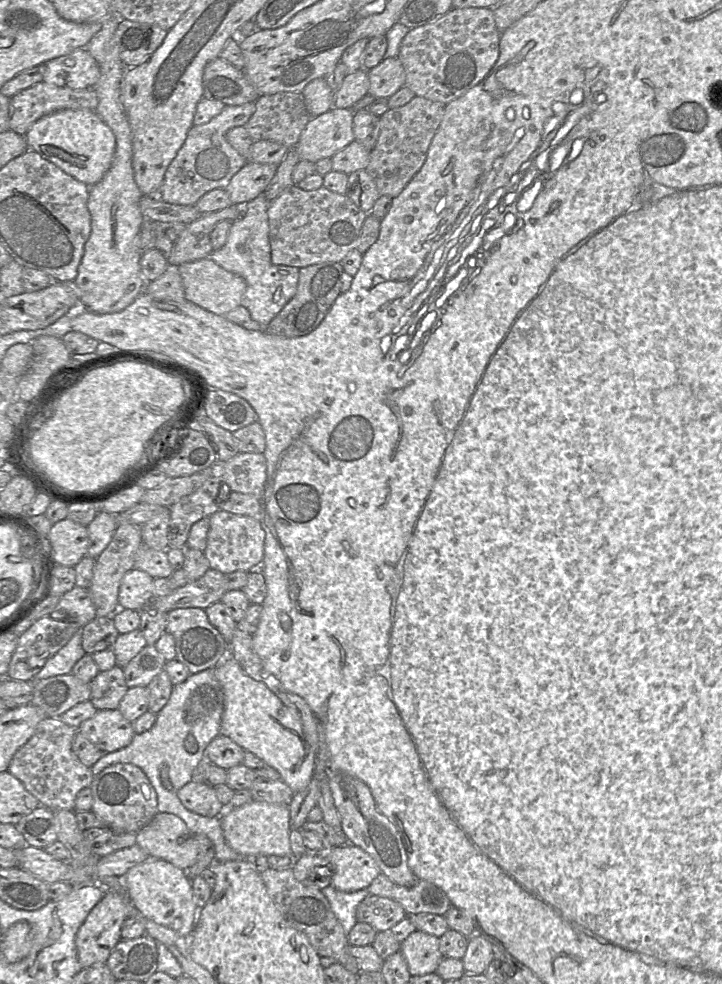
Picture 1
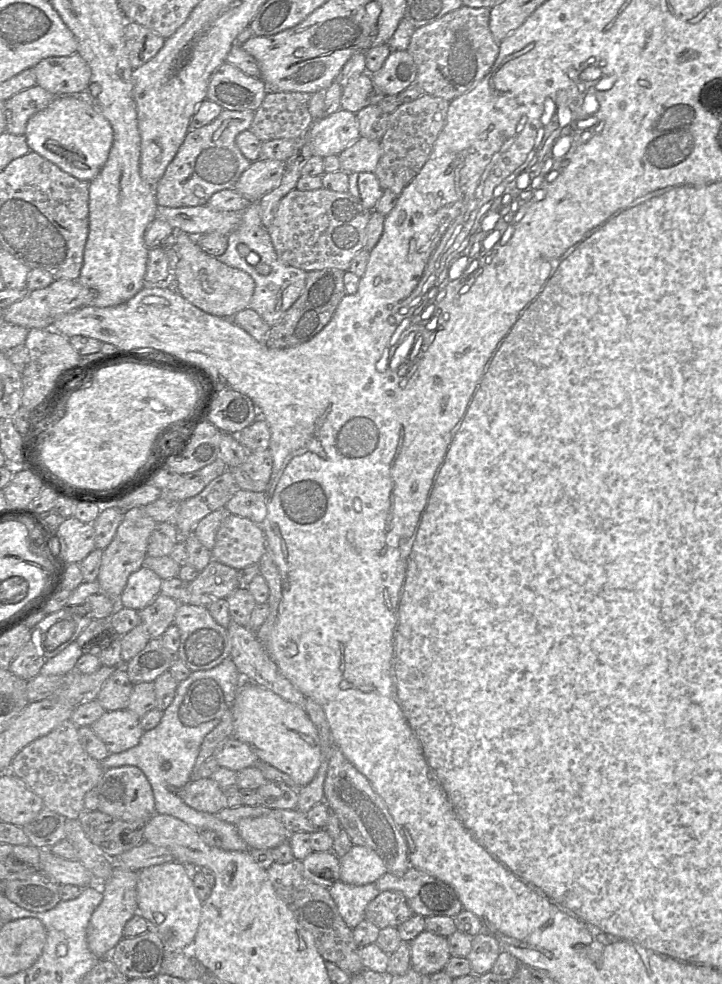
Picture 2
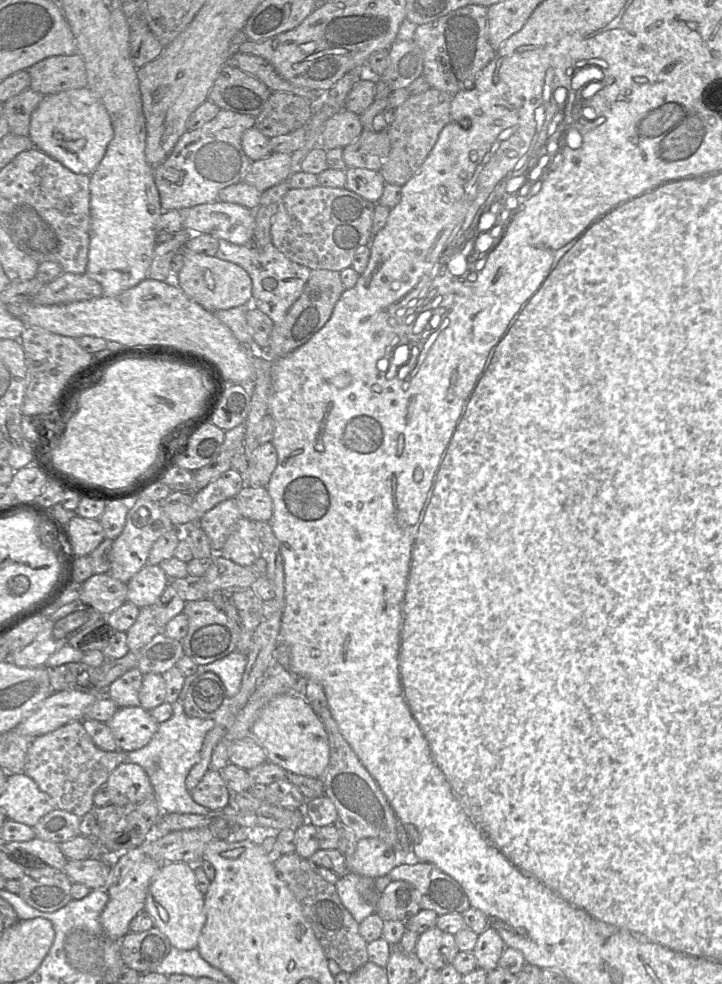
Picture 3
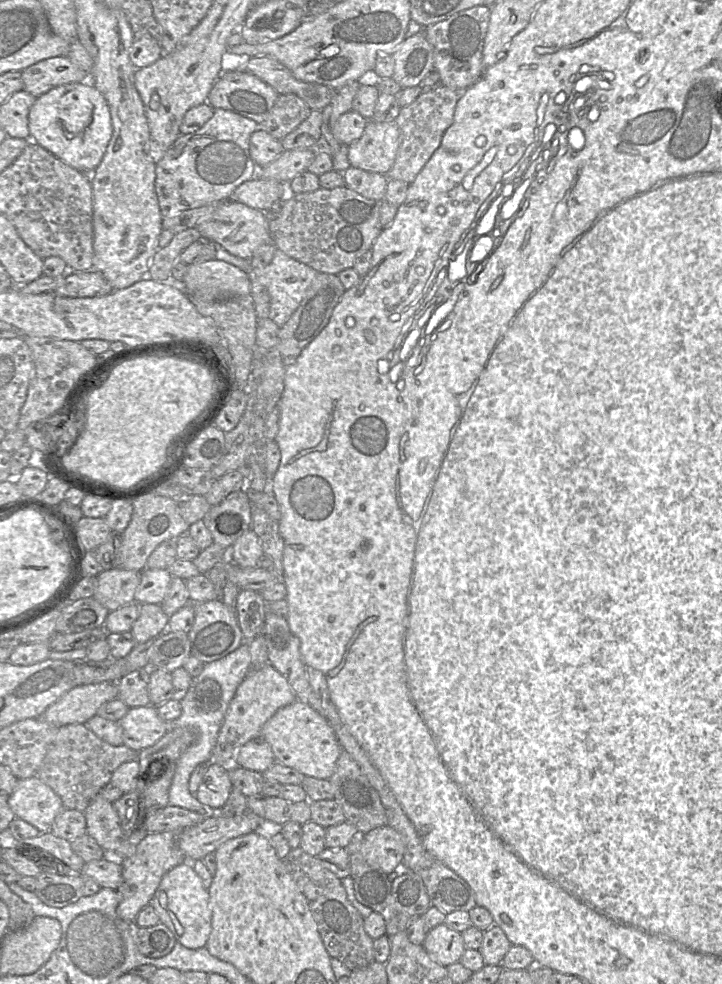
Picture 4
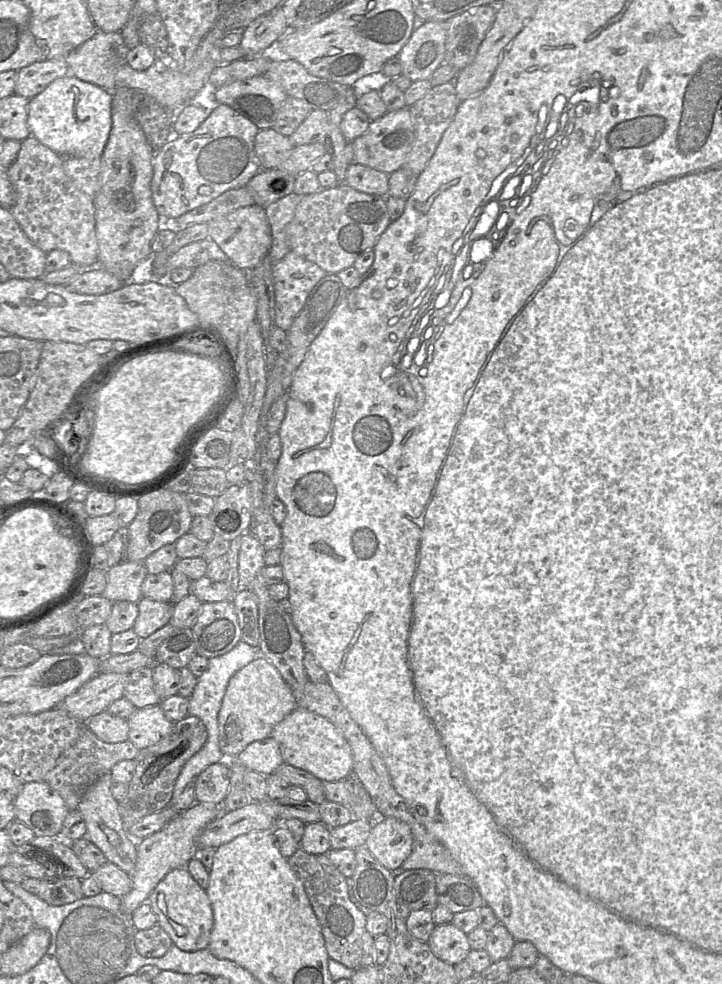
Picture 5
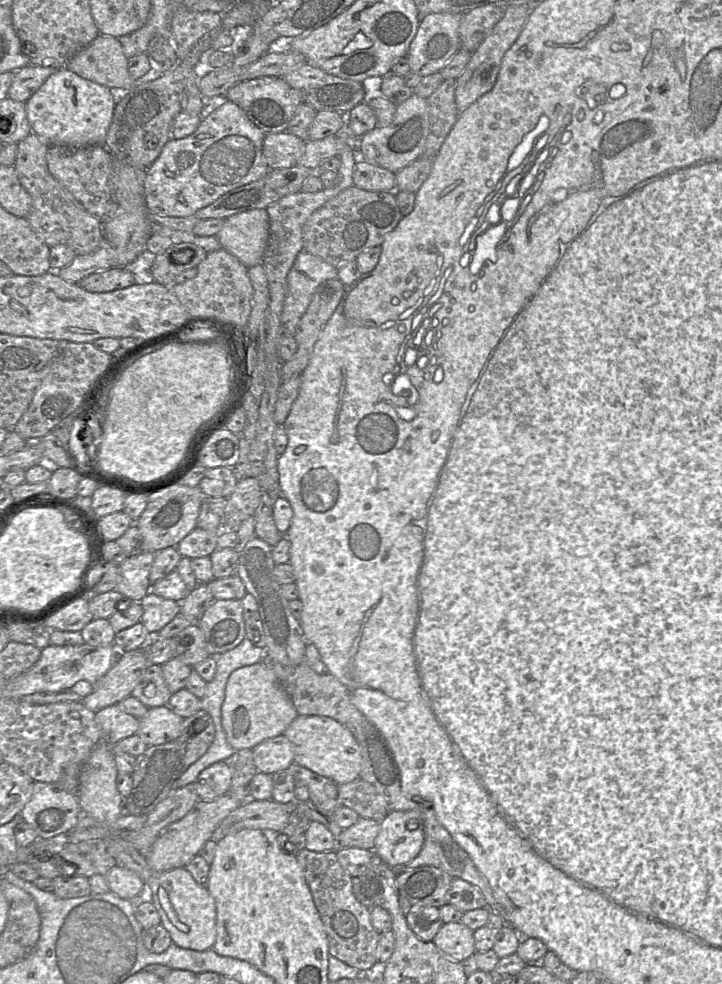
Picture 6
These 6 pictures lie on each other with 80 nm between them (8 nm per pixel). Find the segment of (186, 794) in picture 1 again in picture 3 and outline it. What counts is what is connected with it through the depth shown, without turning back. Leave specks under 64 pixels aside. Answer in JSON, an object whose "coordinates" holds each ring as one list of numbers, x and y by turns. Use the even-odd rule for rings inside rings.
{"coordinates":[[208,770,190,794,196,803,210,811,219,811,230,804,232,792,219,771]]}

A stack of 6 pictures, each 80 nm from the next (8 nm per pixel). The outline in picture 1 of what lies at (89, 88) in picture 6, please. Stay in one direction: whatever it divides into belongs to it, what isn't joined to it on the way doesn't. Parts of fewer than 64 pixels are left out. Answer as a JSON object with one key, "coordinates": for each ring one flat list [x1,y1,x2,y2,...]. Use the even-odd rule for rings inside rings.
{"coordinates":[[65,109,34,122,24,135,28,149,36,151,76,180,93,186,109,170,116,140,110,127,90,109]]}

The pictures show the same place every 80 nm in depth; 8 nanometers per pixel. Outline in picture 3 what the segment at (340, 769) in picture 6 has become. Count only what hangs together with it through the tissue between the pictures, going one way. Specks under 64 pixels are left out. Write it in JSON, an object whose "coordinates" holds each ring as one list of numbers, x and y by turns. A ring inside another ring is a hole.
{"coordinates":[[287,693,273,697,260,710,251,736,264,748,267,760,290,773,321,778,330,761,329,739,320,718,300,695]]}

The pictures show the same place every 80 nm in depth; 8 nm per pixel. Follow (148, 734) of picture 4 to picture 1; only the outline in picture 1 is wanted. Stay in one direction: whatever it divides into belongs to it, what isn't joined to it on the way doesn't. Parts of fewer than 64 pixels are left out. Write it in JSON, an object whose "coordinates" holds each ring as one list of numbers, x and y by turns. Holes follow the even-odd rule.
{"coordinates":[[97,710,77,728,85,738,104,753,110,753,128,746,135,736,132,722,116,710]]}

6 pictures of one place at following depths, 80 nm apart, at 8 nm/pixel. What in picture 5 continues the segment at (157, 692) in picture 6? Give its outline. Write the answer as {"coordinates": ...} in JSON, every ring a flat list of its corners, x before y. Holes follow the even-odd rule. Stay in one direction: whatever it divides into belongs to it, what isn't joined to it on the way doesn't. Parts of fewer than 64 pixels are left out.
{"coordinates":[[152,667,138,668,128,675,123,697,128,699,136,708,153,706,161,702,155,692,152,675]]}

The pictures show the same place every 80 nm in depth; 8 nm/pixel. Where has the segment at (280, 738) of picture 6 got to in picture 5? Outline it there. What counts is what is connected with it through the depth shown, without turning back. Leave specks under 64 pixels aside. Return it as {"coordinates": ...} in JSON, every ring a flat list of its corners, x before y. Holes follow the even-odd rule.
{"coordinates":[[271,736,250,743,236,760,248,770,269,776,284,763,279,743]]}

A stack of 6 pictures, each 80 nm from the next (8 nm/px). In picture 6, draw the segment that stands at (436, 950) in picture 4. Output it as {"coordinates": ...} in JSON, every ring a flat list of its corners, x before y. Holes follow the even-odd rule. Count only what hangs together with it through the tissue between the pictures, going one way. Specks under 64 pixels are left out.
{"coordinates":[[461,922,444,923,432,942,446,957,462,962,476,952,473,933]]}

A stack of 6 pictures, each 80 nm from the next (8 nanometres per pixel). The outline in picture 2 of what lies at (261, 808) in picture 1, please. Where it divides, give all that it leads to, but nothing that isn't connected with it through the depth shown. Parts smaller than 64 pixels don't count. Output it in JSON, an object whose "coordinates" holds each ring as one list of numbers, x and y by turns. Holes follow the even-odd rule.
{"coordinates":[[274,817,242,818,236,827,250,849,274,849,290,839,282,822]]}

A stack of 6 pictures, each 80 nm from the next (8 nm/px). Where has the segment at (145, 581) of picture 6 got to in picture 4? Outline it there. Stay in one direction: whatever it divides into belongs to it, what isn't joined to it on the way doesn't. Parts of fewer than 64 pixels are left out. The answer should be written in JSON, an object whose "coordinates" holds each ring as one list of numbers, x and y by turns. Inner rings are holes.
{"coordinates":[[114,567,96,576,93,597,109,611,134,602,135,591,140,583,141,571]]}

